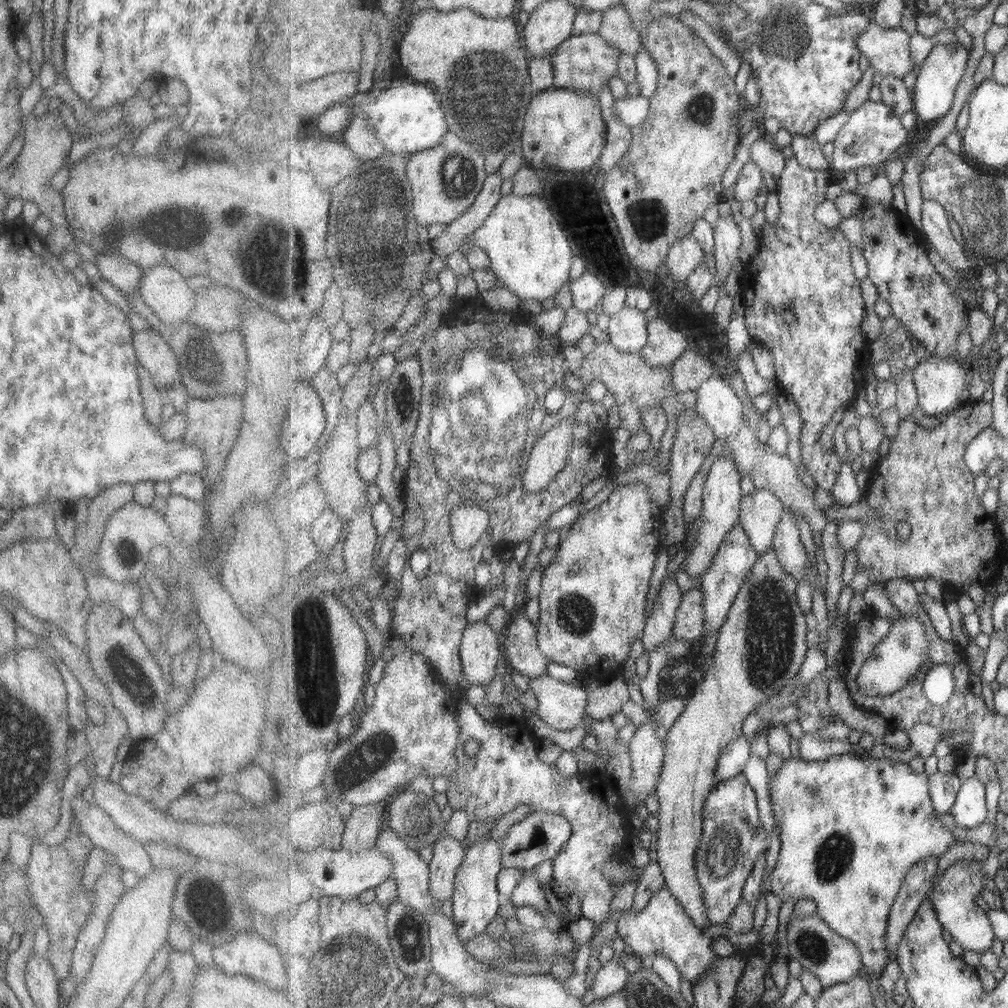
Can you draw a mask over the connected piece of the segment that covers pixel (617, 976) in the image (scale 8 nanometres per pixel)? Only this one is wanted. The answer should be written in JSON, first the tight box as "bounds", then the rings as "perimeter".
{"bounds":[588,950,631,999],"perimeter":[[[619,950],[612,959],[599,969],[595,975],[592,985],[588,989],[592,999],[607,998],[621,991],[627,984],[631,974],[619,964],[617,957],[620,957]]]}

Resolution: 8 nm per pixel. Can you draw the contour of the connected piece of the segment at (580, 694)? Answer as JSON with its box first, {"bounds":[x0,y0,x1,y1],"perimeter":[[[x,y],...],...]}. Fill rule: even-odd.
{"bounds":[530,676,587,731],"perimeter":[[[541,676],[530,680],[531,690],[536,696],[537,716],[549,726],[557,730],[568,731],[583,726],[583,718],[587,716],[587,690],[585,687],[572,686],[570,683],[560,682],[551,676]]]}

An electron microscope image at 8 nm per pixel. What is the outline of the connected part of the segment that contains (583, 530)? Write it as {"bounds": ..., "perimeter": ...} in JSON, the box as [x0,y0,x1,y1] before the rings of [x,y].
{"bounds":[538,481,663,674],"perimeter":[[[636,481],[616,486],[600,505],[582,512],[570,526],[568,535],[559,542],[554,561],[541,572],[538,642],[539,649],[551,663],[571,666],[579,672],[597,666],[599,674],[613,674],[630,658],[631,647],[646,630],[647,594],[658,547],[662,545],[663,509],[654,501],[650,486]]]}

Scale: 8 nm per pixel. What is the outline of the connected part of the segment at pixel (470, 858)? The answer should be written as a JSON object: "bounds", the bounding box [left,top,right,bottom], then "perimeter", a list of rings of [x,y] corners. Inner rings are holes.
{"bounds":[452,835,504,945],"perimeter":[[[484,835],[475,845],[466,849],[467,854],[463,864],[458,868],[454,893],[452,898],[452,916],[455,917],[456,932],[466,945],[485,933],[487,926],[499,912],[499,906],[504,899],[497,890],[497,876],[503,870],[502,843]]]}

